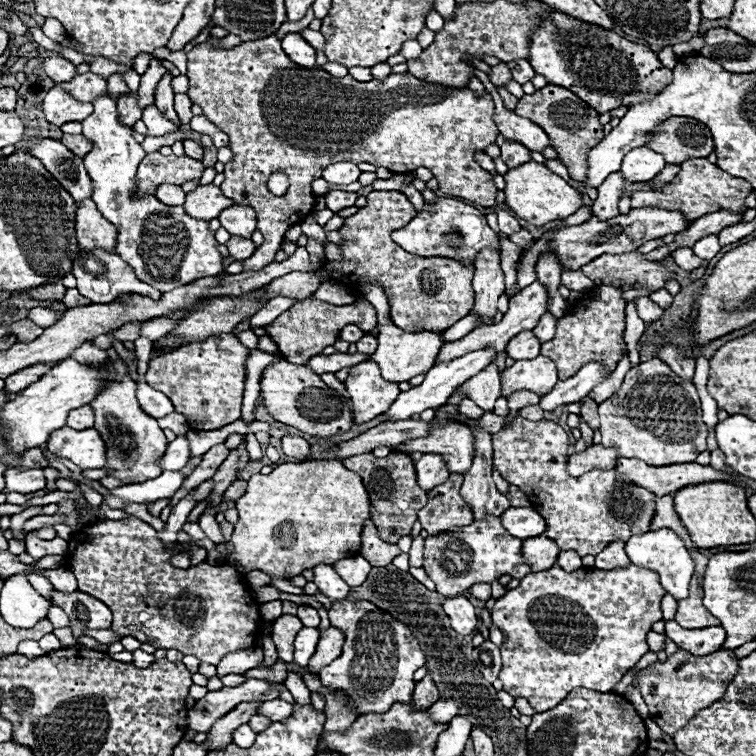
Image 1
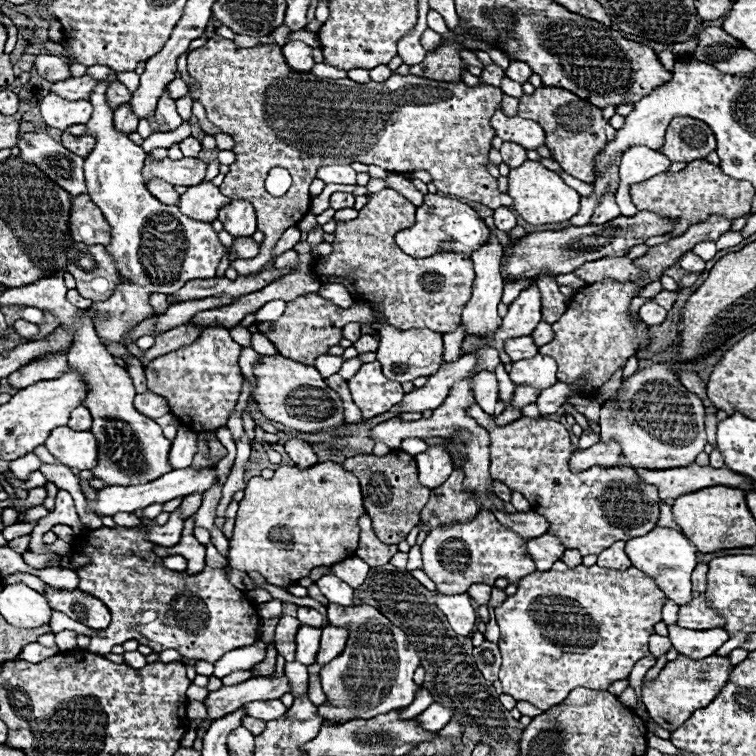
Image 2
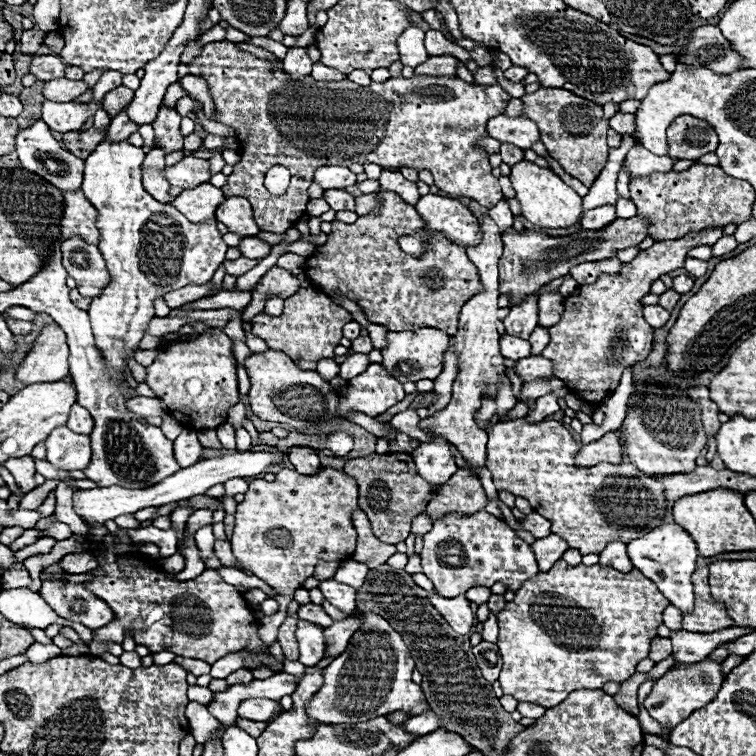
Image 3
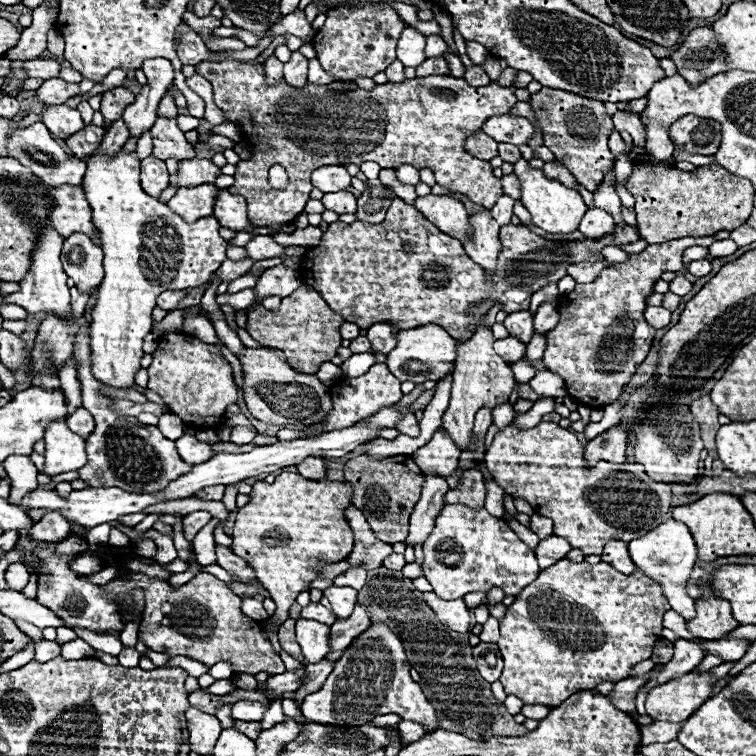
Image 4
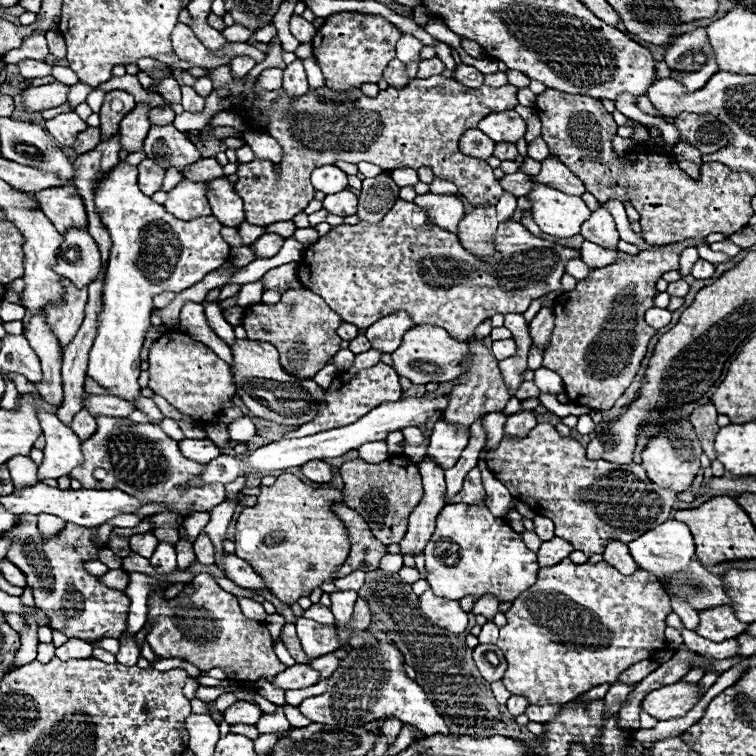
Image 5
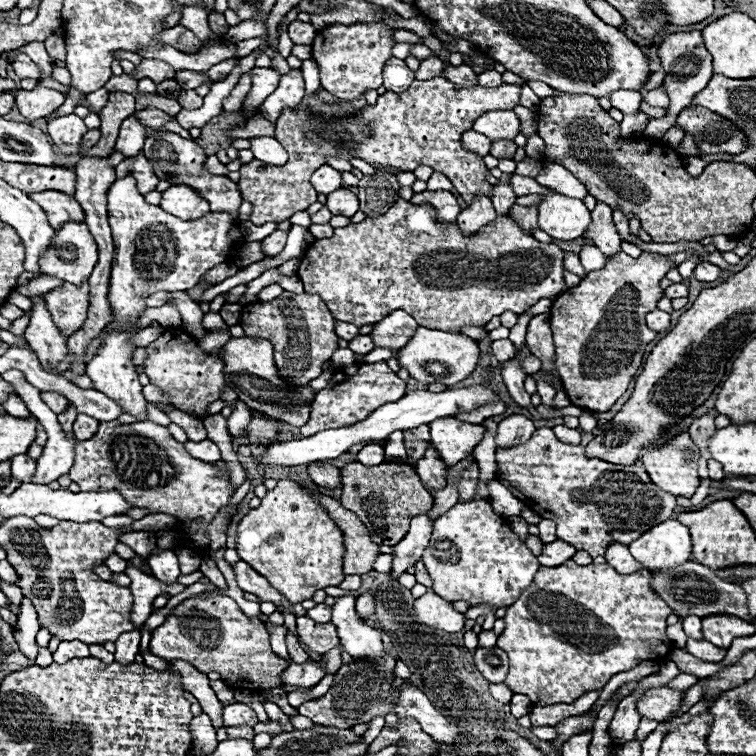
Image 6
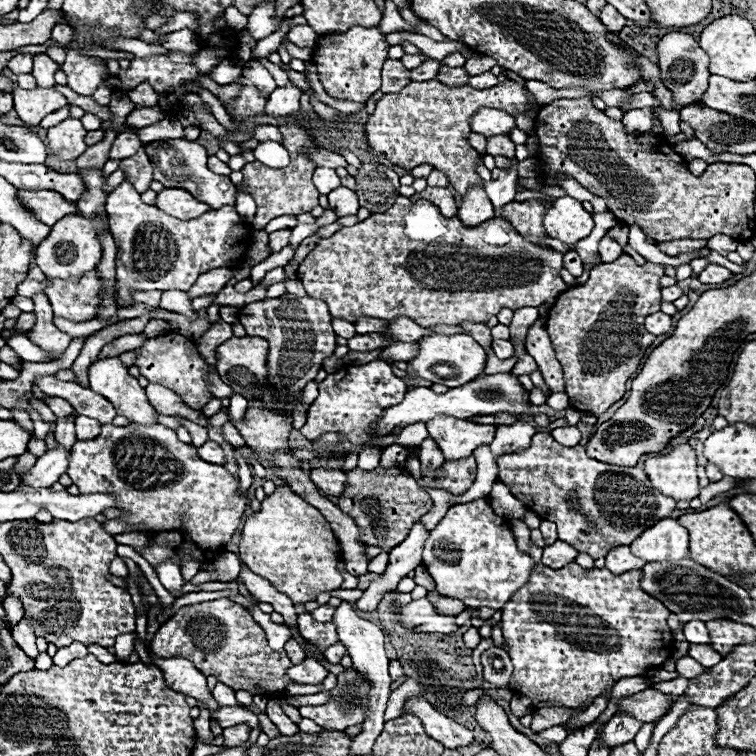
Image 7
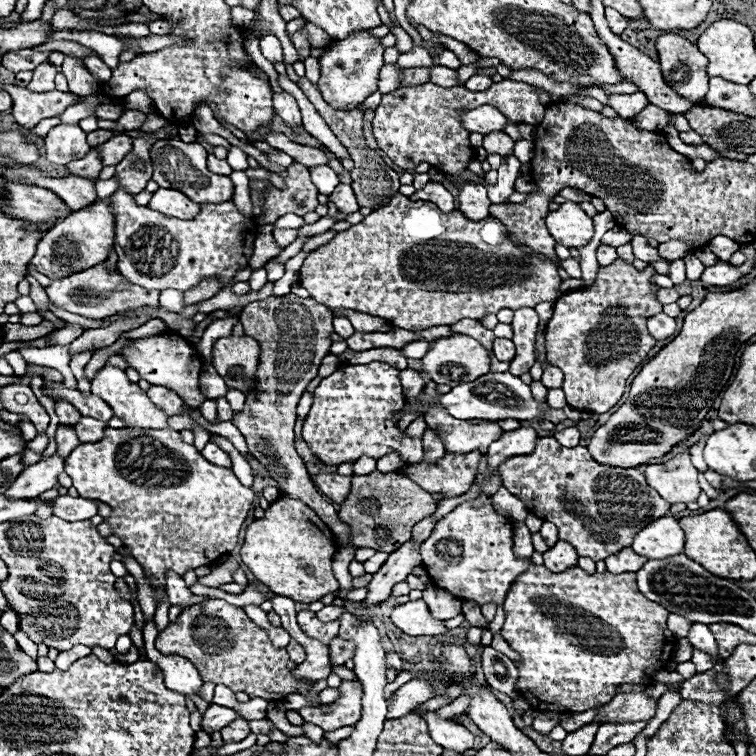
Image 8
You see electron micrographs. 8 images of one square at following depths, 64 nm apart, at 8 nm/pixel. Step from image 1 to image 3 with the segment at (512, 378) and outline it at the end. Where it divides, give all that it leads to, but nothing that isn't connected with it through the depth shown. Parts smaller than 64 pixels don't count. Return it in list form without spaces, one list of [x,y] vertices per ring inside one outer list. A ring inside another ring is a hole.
[[[528,356],[516,362],[514,372],[526,384],[534,380],[550,380],[554,376],[554,366],[552,366],[552,360],[544,356]]]

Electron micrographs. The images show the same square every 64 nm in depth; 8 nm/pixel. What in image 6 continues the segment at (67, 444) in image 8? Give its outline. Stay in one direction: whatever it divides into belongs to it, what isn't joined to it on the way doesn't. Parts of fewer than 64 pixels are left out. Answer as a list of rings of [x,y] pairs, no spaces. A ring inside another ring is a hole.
[[[68,404],[68,408],[58,416],[58,422],[64,426],[64,430],[68,430],[68,434],[72,434],[72,422],[76,420],[76,406],[74,404]]]

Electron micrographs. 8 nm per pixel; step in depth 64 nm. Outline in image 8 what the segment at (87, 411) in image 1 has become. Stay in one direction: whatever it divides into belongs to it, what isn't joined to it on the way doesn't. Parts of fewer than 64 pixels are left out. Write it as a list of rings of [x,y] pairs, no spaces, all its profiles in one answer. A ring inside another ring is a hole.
[[[82,416],[74,428],[76,428],[76,434],[78,434],[80,442],[96,442],[96,440],[100,440],[100,434],[104,432],[104,426],[106,424],[96,422],[96,418]]]

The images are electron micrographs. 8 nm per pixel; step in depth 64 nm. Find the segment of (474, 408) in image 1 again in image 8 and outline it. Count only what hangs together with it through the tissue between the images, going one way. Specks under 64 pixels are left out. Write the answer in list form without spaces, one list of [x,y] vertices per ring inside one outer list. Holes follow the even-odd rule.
[[[540,436],[536,438],[536,446],[532,454],[524,456],[512,456],[506,458],[500,466],[500,478],[502,484],[520,498],[526,508],[536,514],[538,518],[558,524],[560,538],[564,542],[570,542],[580,556],[588,556],[594,562],[608,558],[610,554],[620,552],[622,548],[632,544],[632,538],[650,522],[654,522],[660,516],[666,516],[670,510],[670,502],[666,502],[656,490],[652,490],[640,472],[640,468],[614,468],[598,464],[584,446],[564,448],[556,442],[552,436]]]

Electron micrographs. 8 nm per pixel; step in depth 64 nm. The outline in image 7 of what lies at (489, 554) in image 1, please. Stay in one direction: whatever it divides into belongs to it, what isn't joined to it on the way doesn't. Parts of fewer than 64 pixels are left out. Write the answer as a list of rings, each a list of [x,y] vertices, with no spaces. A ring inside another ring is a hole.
[[[486,498],[468,502],[468,504],[456,504],[448,510],[448,514],[436,524],[436,528],[430,532],[430,538],[424,546],[424,560],[422,564],[430,572],[430,576],[436,582],[436,592],[446,596],[446,598],[456,598],[462,600],[468,608],[494,608],[500,610],[510,598],[520,590],[528,578],[536,562],[530,558],[530,554],[518,550],[514,534],[510,530],[510,524],[506,518],[494,514]]]

